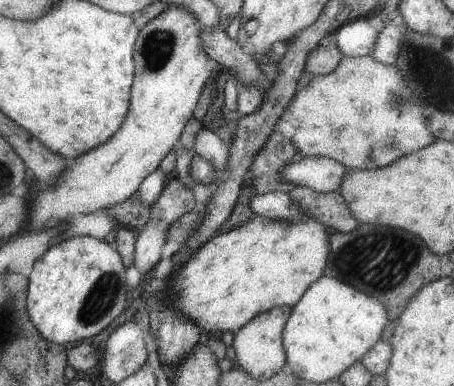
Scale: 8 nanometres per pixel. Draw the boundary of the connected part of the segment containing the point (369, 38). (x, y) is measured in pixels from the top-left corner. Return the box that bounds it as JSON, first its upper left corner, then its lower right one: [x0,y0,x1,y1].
[334,17,379,57]

